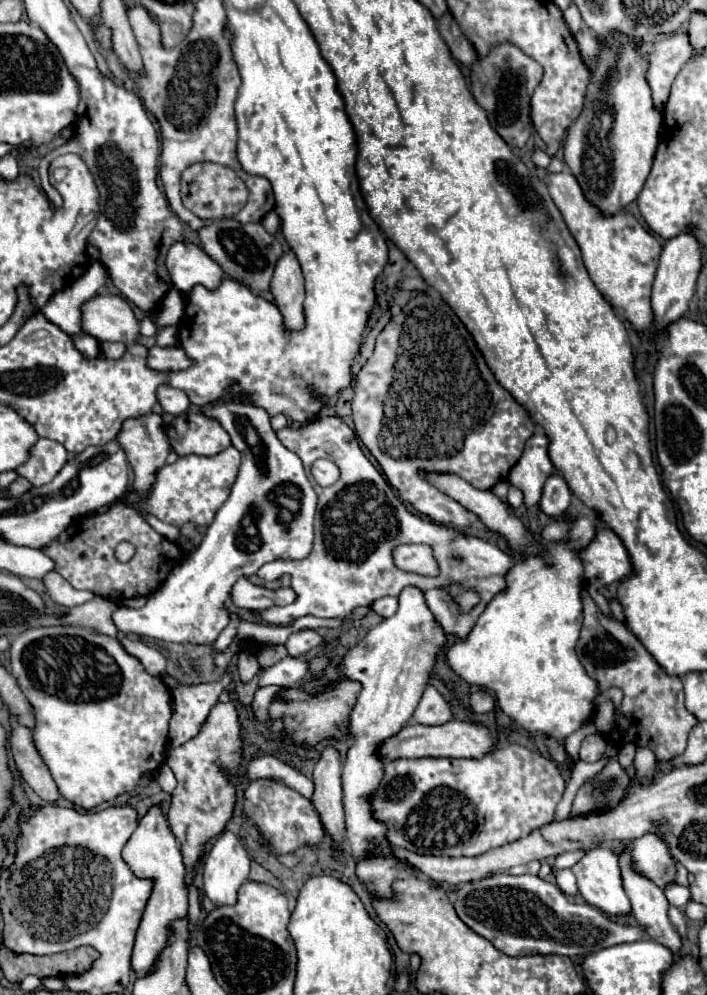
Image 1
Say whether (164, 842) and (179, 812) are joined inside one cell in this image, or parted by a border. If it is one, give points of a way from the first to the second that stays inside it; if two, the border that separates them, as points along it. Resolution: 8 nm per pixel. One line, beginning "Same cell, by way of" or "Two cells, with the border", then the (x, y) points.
Two cells, with the border (167, 818), (170, 830), (172, 830), (172, 834), (174, 834), (180, 845), (187, 872), (185, 881), (188, 884)

